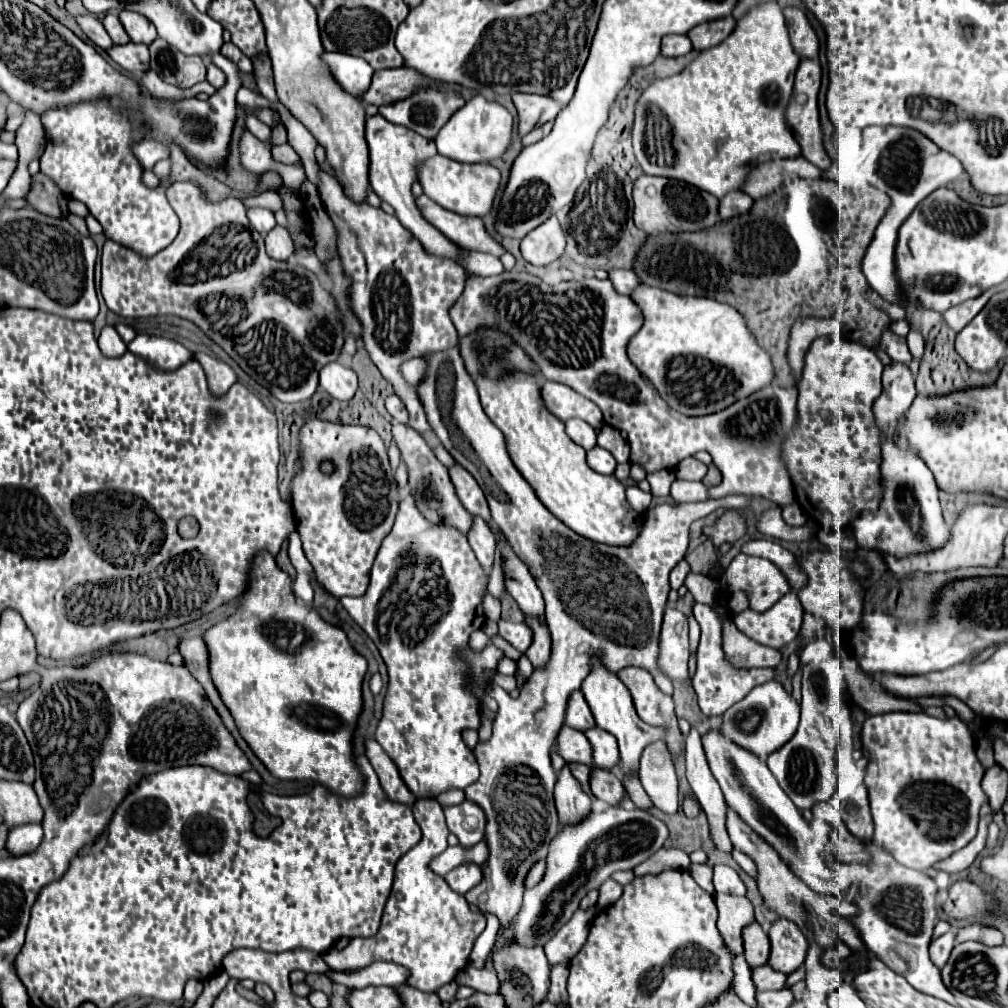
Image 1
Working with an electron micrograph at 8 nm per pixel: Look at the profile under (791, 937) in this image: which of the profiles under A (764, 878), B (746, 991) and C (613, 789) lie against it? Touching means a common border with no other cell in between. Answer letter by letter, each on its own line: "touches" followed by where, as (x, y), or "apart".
A: touches (797, 925)
B: apart
C: apart

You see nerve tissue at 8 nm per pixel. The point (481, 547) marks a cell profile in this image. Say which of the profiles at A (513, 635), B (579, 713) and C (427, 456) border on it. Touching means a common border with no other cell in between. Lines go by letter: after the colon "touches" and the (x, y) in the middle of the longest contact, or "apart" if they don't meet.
A: apart
B: apart
C: touches (470, 526)

